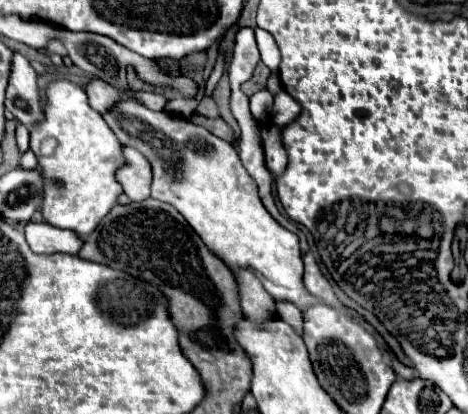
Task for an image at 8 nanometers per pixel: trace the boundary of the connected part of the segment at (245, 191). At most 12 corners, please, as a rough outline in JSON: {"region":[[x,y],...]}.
{"region":[[133,99],[103,117],[231,271],[319,303],[231,143]]}

